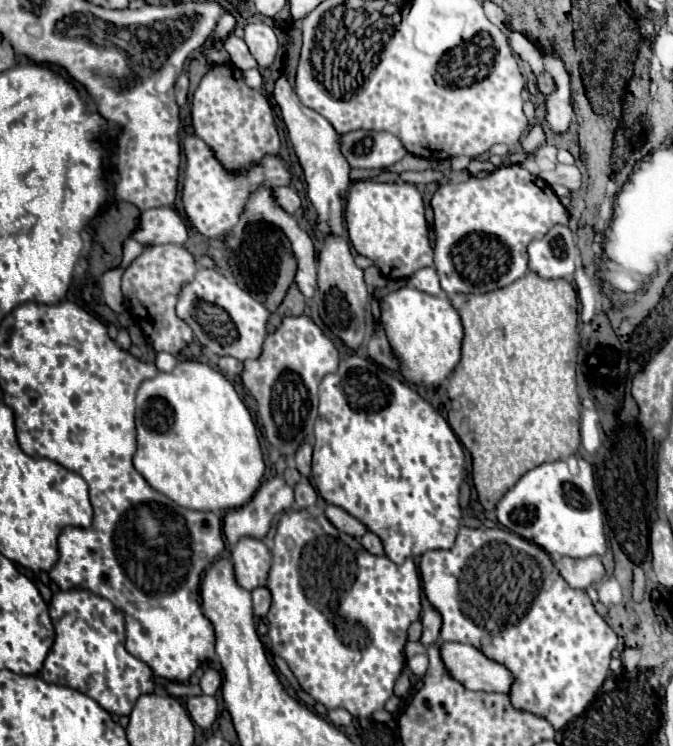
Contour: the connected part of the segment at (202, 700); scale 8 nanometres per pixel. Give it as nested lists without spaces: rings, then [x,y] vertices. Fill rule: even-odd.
[[[194,696],[194,698],[188,698],[186,702],[186,708],[188,708],[188,714],[190,718],[202,728],[210,728],[218,716],[218,704],[214,700],[214,696]]]

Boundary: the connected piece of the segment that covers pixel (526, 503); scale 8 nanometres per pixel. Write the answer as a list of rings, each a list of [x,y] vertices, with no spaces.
[[[578,458],[578,474],[572,474],[562,460],[528,470],[498,502],[496,518],[504,528],[542,546],[548,554],[588,558],[606,552],[604,514],[594,486],[594,470],[584,458]]]

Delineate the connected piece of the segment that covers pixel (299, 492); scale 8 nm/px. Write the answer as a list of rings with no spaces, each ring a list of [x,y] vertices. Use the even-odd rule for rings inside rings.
[[[302,478],[296,486],[294,486],[294,496],[296,496],[296,506],[298,508],[308,508],[312,504],[316,504],[316,492],[312,488],[312,484]]]

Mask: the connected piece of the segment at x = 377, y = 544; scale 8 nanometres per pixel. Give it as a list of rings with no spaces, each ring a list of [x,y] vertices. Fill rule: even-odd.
[[[366,532],[362,538],[360,538],[360,544],[370,552],[370,554],[384,554],[384,548],[382,548],[382,542],[380,542],[380,538],[376,536],[376,534],[372,534],[372,532]]]

